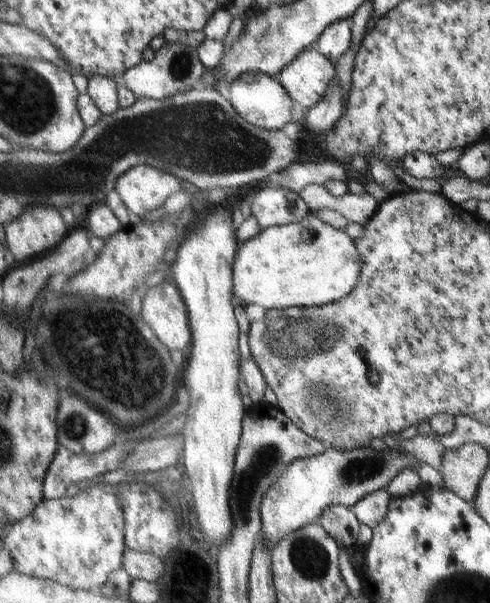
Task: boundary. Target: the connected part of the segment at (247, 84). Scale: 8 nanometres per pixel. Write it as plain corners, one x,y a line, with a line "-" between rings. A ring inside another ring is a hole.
243,73
229,83
229,100
241,118
253,126
272,131
281,131
291,121
293,99
272,76
263,73

